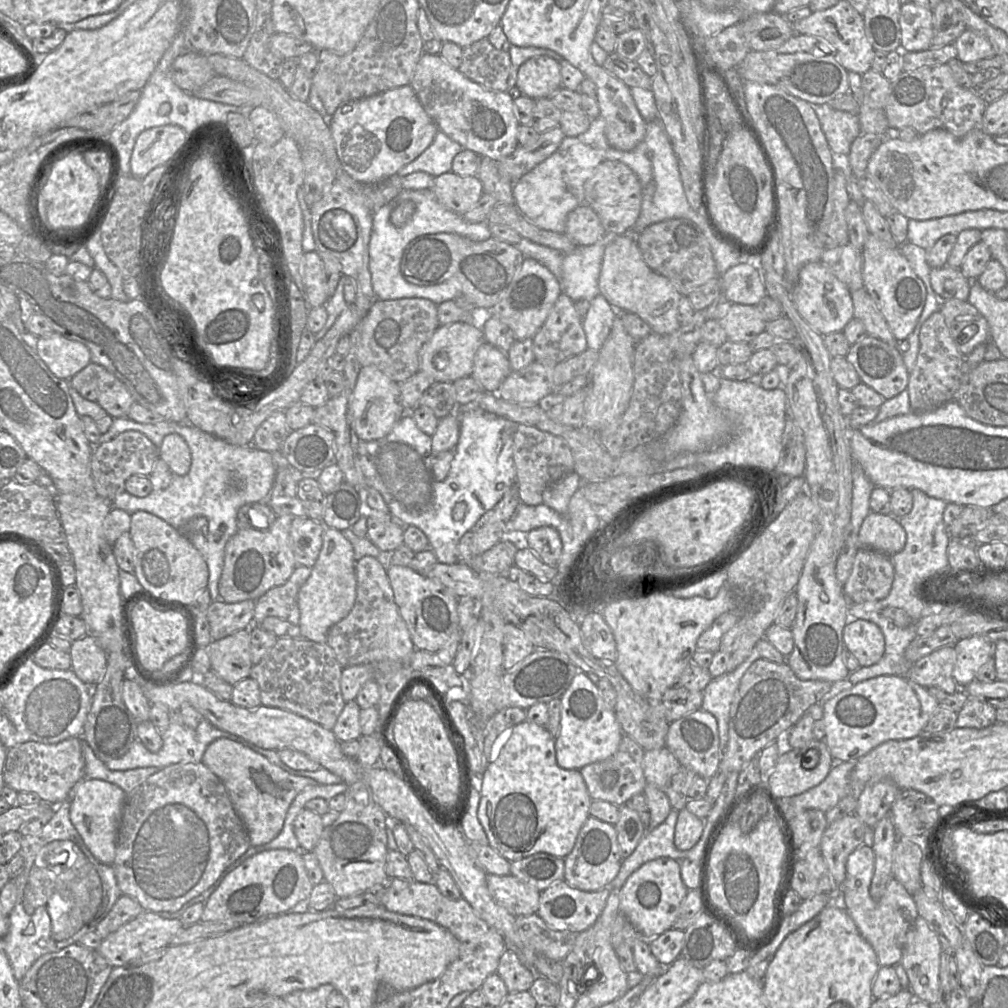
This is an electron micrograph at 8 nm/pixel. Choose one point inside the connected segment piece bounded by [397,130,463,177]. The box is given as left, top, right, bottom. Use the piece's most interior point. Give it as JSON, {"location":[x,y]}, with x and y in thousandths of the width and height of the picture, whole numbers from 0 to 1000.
{"location":[433,158]}

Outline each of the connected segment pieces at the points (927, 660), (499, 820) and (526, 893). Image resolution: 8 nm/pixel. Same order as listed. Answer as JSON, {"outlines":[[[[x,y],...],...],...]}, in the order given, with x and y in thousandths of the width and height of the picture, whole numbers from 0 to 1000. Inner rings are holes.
{"outlines":[[[[938,641],[905,659],[898,672],[918,683],[931,682],[947,688],[952,684],[945,672],[947,656],[946,641]]],[[[522,714],[498,729],[502,734],[497,746],[478,769],[473,804],[484,838],[506,855],[532,846],[561,851],[585,810],[588,795],[576,767],[554,759],[551,731],[528,715]]],[[[483,867],[484,882],[497,899],[508,908],[527,908],[533,906],[536,884],[506,868],[494,869]]]]}

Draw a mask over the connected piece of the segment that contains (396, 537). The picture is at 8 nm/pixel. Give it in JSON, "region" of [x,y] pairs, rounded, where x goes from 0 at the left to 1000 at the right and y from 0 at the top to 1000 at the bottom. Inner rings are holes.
{"region":[[[367,505],[364,514],[364,534],[377,546],[391,547],[401,540],[401,524],[392,516]]]}

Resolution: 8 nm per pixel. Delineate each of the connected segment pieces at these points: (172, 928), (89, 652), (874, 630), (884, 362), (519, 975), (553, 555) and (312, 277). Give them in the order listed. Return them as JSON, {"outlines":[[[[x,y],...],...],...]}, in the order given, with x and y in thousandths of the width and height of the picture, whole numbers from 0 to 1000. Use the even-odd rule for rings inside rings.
{"outlines":[[[[143,904],[140,908],[121,918],[114,925],[102,932],[97,944],[112,958],[112,960],[119,959],[169,938],[172,930],[182,920],[183,917],[178,911],[167,912],[157,906]]],[[[91,630],[72,635],[68,645],[70,665],[86,680],[96,680],[104,671],[107,661],[105,646]]],[[[844,613],[835,627],[835,634],[839,645],[845,649],[854,662],[869,659],[877,649],[878,634],[874,624],[864,616]]],[[[859,333],[844,342],[838,355],[850,369],[854,380],[879,397],[899,387],[902,370],[890,344]]],[[[502,942],[492,963],[505,984],[524,983],[534,967],[523,961],[508,942]]],[[[539,522],[523,529],[523,540],[540,559],[551,562],[558,549],[558,538],[552,525]]],[[[314,249],[303,250],[302,252],[301,281],[308,305],[321,304],[326,296],[324,277]]]]}

